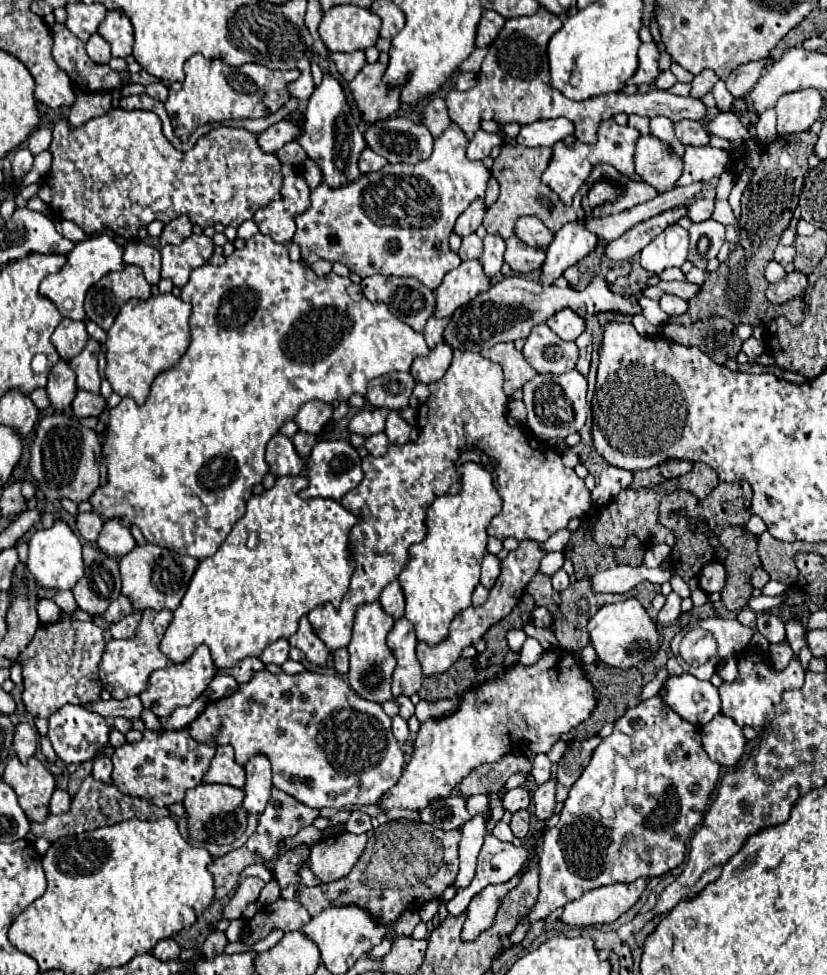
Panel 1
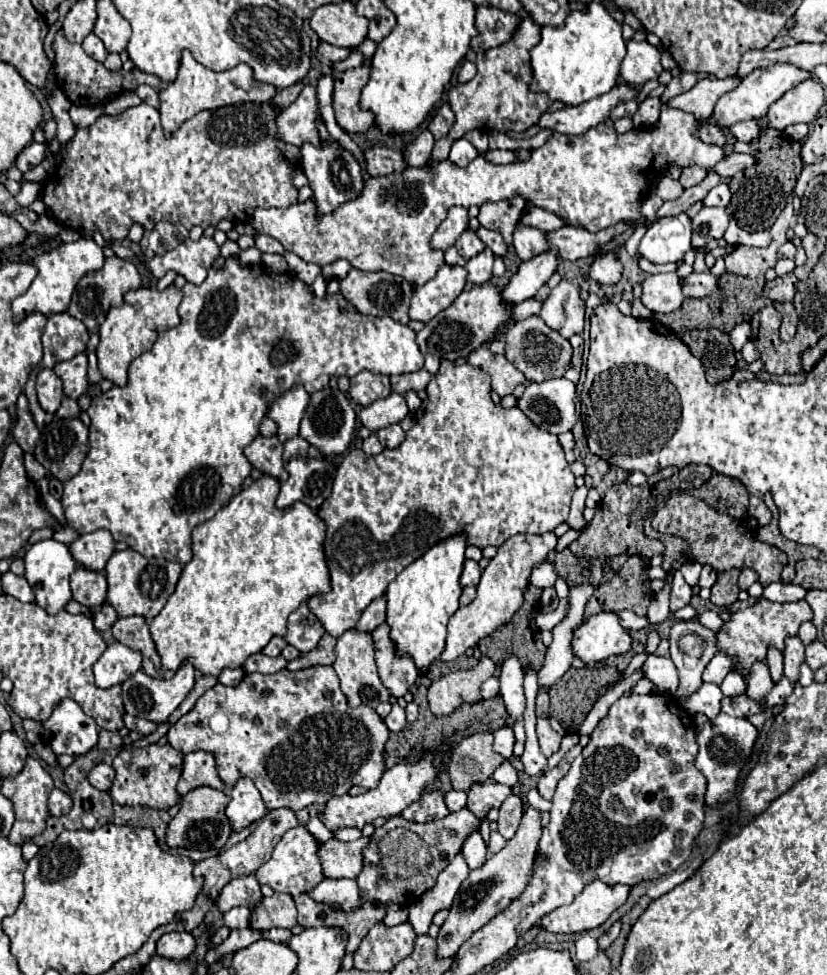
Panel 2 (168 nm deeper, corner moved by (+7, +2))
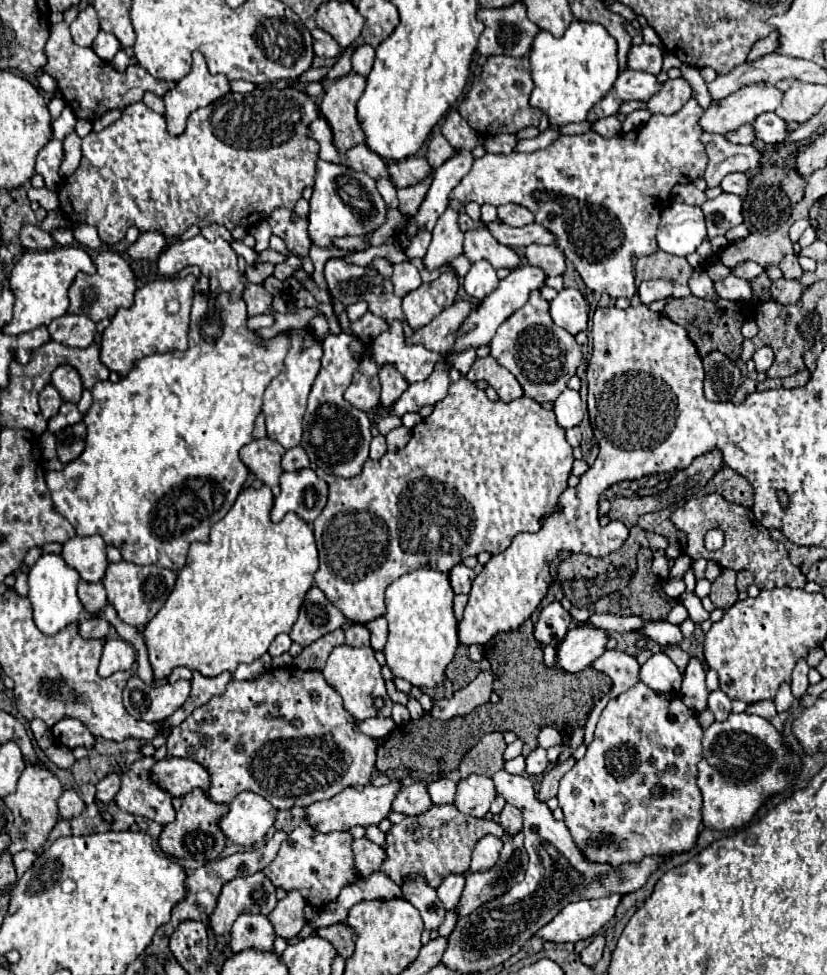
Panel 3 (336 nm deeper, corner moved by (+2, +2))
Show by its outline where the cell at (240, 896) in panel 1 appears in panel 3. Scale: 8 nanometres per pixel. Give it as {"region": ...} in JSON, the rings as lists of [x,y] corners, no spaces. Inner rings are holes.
{"region":[[[261,871],[249,877],[237,877],[223,887],[221,899],[209,917],[209,925],[215,935],[229,937],[231,925],[241,913],[267,915],[275,905],[275,887]]]}

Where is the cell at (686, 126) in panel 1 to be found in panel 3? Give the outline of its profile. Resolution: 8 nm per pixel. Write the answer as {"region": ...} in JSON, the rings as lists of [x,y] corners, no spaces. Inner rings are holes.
{"region":[[[743,125],[743,127],[739,127],[737,131],[731,131],[731,133],[727,133],[725,137],[727,137],[731,143],[749,145],[749,143],[753,143],[753,139],[755,139],[755,133],[753,133],[753,127],[751,127],[751,125]]]}

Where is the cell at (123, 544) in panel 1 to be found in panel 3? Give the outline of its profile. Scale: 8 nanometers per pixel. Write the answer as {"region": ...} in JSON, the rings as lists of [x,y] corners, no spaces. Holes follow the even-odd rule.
{"region":[[[101,535],[71,537],[61,551],[61,557],[79,571],[83,581],[97,583],[103,579],[107,569],[107,545]]]}

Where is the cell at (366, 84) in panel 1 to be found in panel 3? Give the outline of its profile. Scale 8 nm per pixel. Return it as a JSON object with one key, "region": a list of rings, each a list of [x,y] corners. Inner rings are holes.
{"region":[[[355,71],[333,81],[321,99],[321,113],[329,121],[335,147],[343,153],[353,145],[365,143],[365,135],[357,117],[357,101],[365,91],[367,79]]]}

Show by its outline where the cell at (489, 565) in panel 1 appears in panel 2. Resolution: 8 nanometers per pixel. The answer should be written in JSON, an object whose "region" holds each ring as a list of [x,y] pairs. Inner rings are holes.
{"region":[[[466,561],[464,563],[464,569],[462,569],[462,575],[460,575],[460,585],[466,587],[466,585],[478,585],[478,579],[482,575],[482,569],[478,567],[476,561]]]}

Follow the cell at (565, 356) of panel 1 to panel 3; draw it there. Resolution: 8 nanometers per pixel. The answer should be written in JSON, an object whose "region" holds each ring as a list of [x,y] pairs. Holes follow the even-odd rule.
{"region":[[[533,291],[529,301],[497,329],[491,341],[491,355],[517,377],[525,395],[537,403],[555,401],[567,389],[567,381],[575,375],[583,359],[575,337],[551,321],[549,303],[539,297],[539,291]]]}

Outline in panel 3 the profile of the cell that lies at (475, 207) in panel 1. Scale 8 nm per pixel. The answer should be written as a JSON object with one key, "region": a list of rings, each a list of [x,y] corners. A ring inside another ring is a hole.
{"region":[[[449,207],[437,221],[433,229],[433,241],[423,257],[423,263],[429,271],[439,269],[445,263],[451,263],[463,253],[463,231],[459,229],[459,211]]]}

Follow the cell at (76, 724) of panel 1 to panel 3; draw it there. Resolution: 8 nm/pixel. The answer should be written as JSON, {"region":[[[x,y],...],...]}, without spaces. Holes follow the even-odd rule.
{"region":[[[73,717],[61,719],[59,723],[51,727],[51,731],[53,731],[55,741],[69,749],[75,749],[75,747],[91,749],[95,743],[95,737],[91,735],[91,731],[87,731],[87,727],[79,719],[73,719]]]}

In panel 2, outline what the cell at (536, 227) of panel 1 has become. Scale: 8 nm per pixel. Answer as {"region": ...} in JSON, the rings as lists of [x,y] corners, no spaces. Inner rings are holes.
{"region":[[[522,225],[516,227],[512,245],[522,261],[528,261],[528,259],[532,259],[540,253],[546,253],[550,249],[542,231],[538,231],[534,227],[522,227]]]}

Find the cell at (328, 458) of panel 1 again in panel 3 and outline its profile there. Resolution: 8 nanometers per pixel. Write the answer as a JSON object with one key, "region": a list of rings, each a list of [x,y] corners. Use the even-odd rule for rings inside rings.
{"region":[[[311,467],[283,473],[281,475],[281,493],[275,497],[271,519],[277,523],[285,513],[293,511],[307,523],[311,523],[327,505],[329,485],[323,481]]]}

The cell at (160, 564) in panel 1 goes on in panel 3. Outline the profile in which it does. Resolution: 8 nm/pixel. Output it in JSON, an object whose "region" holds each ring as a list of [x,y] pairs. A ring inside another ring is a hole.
{"region":[[[127,561],[109,563],[105,577],[103,577],[103,585],[107,589],[109,603],[113,603],[121,621],[125,621],[127,625],[133,625],[133,627],[145,625],[157,615],[157,611],[163,607],[169,593],[173,591],[175,581],[177,581],[177,573],[171,569],[163,569],[157,565],[139,567],[135,563],[127,563]]]}

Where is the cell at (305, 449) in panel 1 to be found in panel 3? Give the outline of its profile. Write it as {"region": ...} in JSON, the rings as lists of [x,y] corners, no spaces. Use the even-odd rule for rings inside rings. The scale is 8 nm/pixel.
{"region":[[[299,445],[299,447],[293,447],[293,449],[289,449],[289,451],[283,455],[281,467],[283,467],[283,471],[297,471],[297,469],[309,467],[309,457],[307,457],[307,453],[303,451],[301,445]]]}

